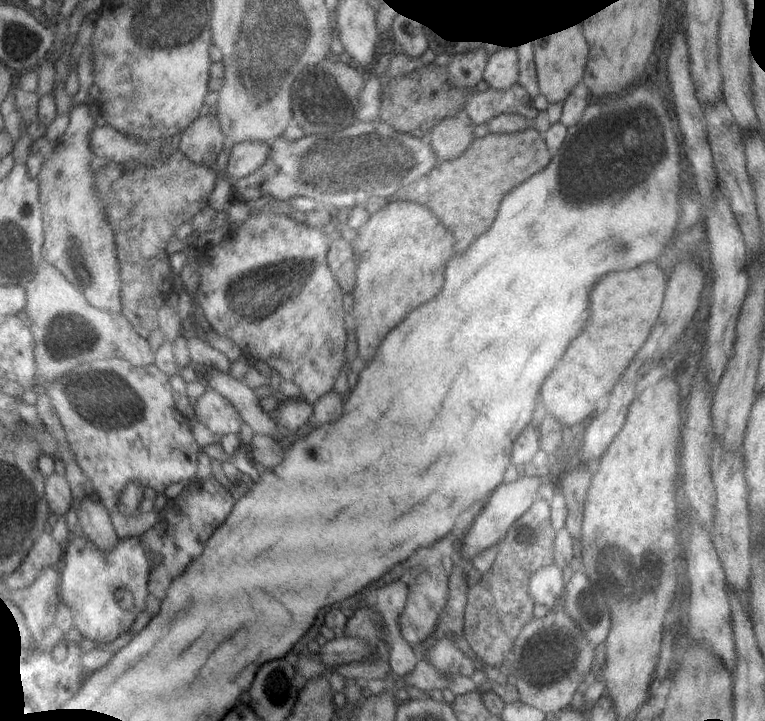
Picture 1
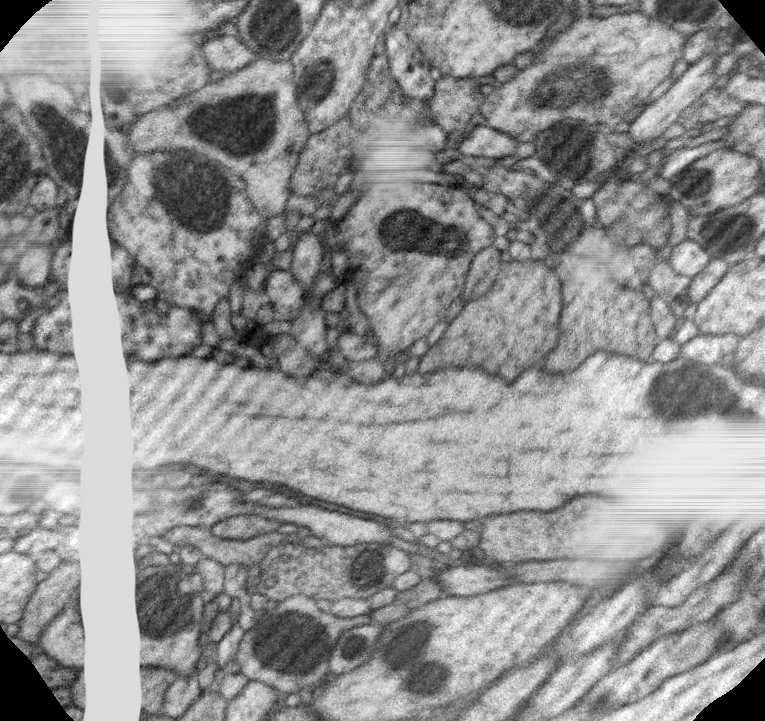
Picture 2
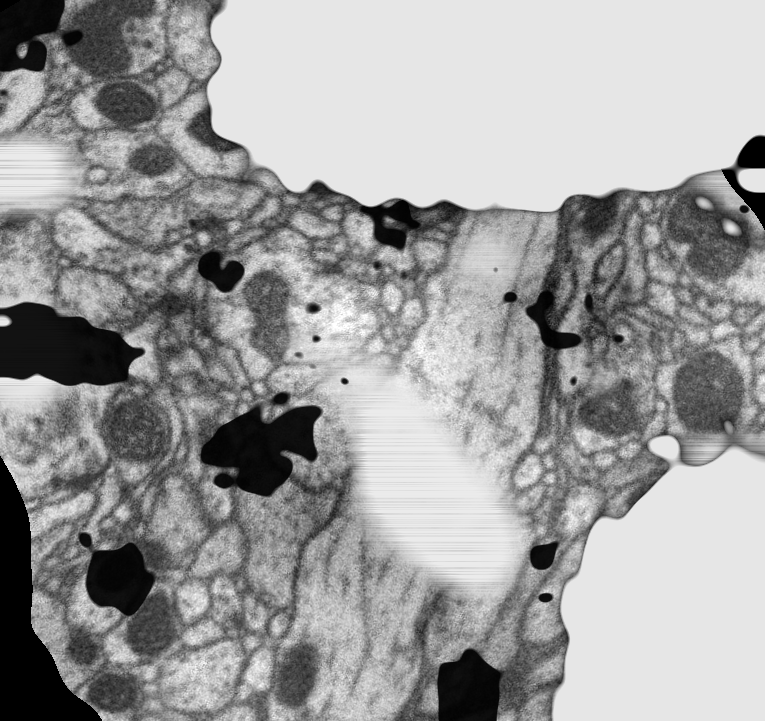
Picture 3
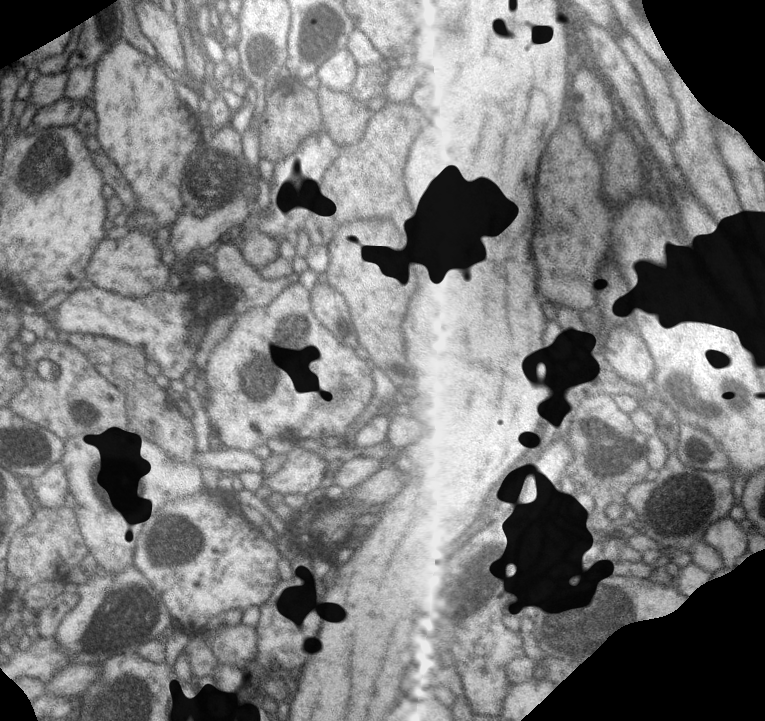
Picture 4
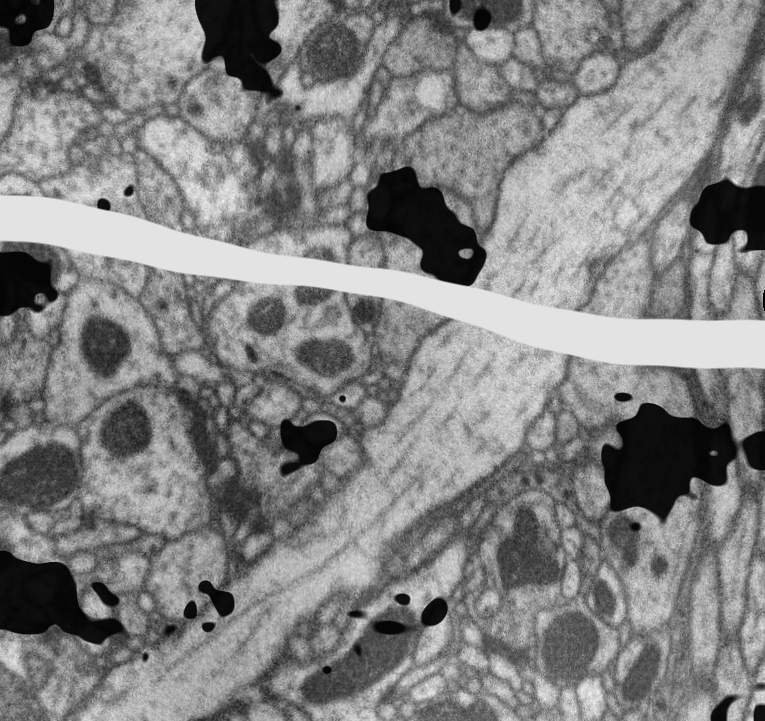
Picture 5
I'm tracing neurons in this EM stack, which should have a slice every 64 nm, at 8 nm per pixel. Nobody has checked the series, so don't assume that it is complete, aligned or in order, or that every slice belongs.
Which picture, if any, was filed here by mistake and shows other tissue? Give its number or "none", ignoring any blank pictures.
none

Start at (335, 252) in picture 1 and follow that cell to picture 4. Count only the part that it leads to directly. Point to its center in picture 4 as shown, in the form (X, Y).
(333, 310)

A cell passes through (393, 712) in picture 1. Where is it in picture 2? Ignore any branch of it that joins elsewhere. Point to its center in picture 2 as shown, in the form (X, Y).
(52, 595)

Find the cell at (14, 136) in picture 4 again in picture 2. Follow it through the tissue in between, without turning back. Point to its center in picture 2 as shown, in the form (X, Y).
(473, 10)

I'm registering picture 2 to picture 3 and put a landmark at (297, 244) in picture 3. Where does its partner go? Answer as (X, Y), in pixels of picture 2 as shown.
(335, 241)

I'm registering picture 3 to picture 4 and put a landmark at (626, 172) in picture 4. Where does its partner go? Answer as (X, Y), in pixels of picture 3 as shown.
(499, 662)

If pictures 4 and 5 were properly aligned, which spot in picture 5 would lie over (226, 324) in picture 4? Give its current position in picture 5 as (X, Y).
(266, 222)

